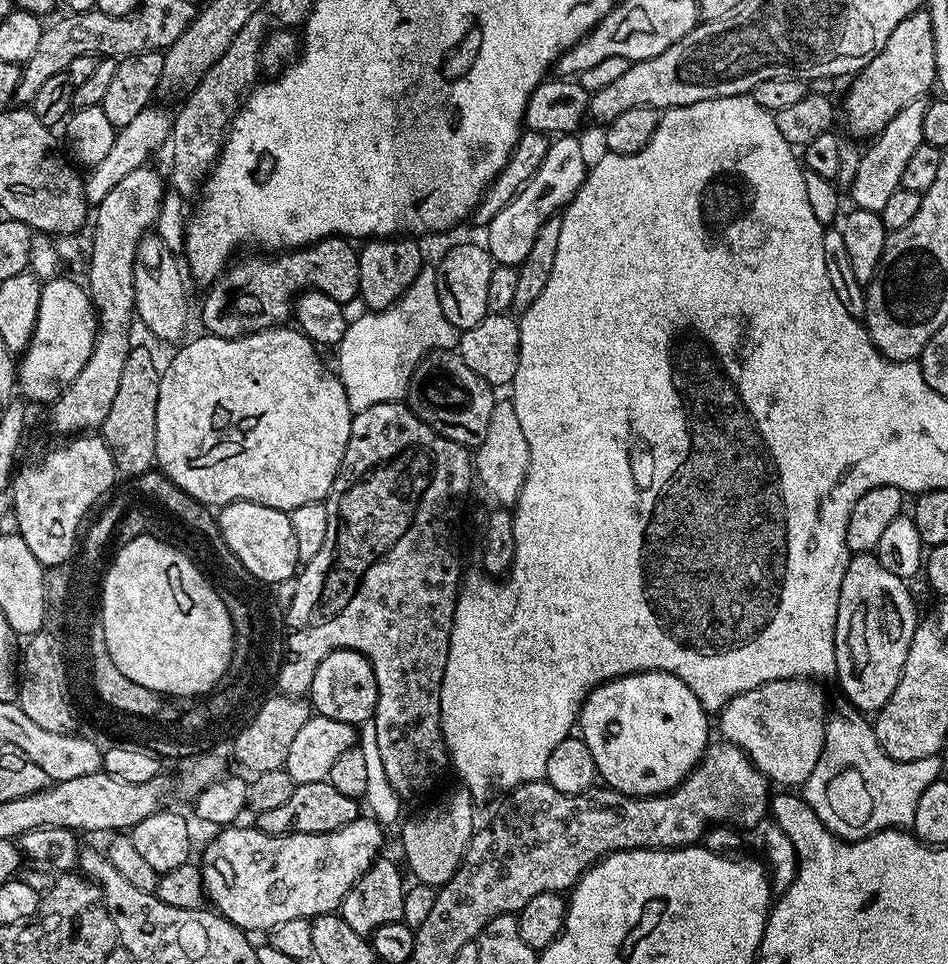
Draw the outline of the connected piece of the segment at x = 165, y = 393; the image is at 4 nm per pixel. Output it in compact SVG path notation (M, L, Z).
M295 326L267 328L233 340L200 334L197 340L192 340L185 348L178 349L173 354L172 361L168 365L166 363L163 365L158 386L156 464L159 471L169 476L182 490L186 490L186 494L190 494L196 501L207 506L223 506L245 500L291 514L298 506L327 501L328 491L332 489L334 478L340 473L340 463L344 457L346 442L350 438L354 413L350 410L350 402L346 402L346 390L342 386L339 375L333 369L331 372L324 365L320 352L321 349Z

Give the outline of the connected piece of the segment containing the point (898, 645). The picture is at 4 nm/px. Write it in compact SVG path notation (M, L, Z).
M855 553L848 561L839 590L838 618L835 619L835 677L850 700L849 705L861 713L874 714L884 708L901 676L914 630L920 621L908 587L907 581L882 566L875 553Z

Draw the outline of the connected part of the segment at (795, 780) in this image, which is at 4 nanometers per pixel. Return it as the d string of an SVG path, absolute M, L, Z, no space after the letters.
M808 678L794 680L771 680L754 690L746 690L733 698L727 706L720 709L720 733L723 739L738 746L752 760L754 767L767 776L776 786L800 786L810 778L814 766L824 749L824 726L830 709L824 701L824 692L819 683Z

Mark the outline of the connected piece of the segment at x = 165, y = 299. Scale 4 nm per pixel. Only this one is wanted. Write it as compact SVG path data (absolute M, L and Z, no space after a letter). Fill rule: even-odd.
M145 234L145 236L138 242L138 250L134 254L134 298L136 299L136 316L157 336L160 340L176 340L184 332L184 327L188 324L188 292L184 289L184 272L185 269L182 267L180 269L180 264L178 261L177 253L171 252L171 250L166 246L166 242L162 240L160 236L155 234Z

